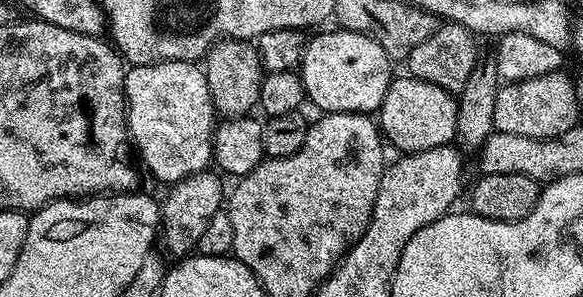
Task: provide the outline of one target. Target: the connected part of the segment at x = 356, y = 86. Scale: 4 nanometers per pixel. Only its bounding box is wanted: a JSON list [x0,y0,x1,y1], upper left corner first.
[300,28,392,115]

